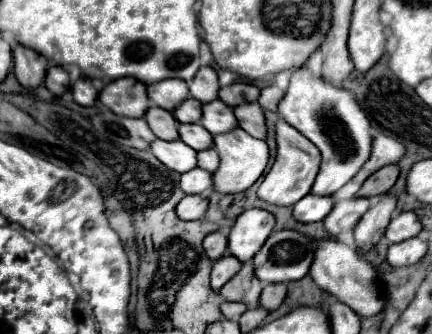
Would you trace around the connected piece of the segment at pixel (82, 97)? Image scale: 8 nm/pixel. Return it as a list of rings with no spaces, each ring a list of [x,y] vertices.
[[[80,77],[76,83],[72,83],[70,93],[72,93],[74,101],[78,105],[84,105],[84,107],[92,107],[96,97],[98,97],[98,91],[94,89],[94,85],[90,83],[88,77]]]

